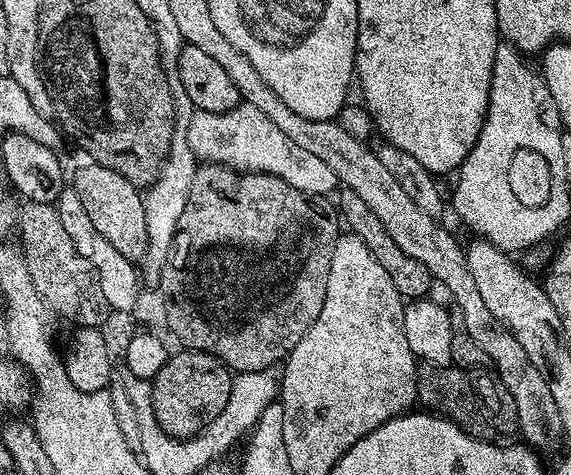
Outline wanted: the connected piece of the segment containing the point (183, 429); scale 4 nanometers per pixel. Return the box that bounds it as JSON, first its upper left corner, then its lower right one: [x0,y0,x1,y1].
[150,348,233,439]

